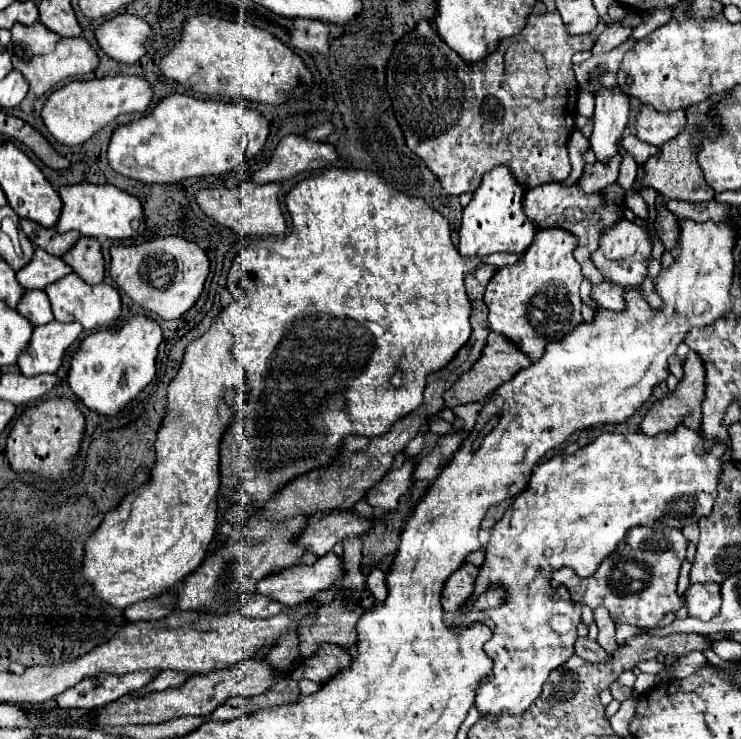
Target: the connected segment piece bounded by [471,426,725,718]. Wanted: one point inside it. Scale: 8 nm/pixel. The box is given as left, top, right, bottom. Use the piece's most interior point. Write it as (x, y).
(576, 508)

